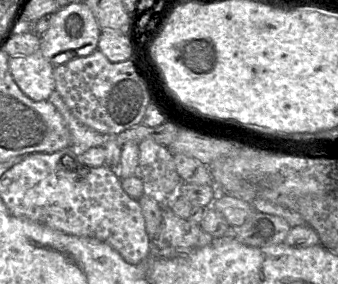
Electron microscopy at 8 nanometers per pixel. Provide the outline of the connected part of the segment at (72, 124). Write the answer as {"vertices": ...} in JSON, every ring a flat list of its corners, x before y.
{"vertices":[[53,90,48,101,55,106,61,114,64,123,71,135,71,146,77,150,86,150,91,147,102,146,109,138,108,135,86,126,71,112,57,90]]}

